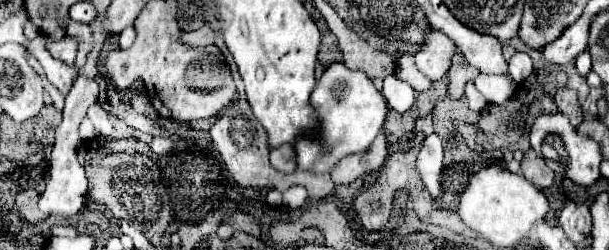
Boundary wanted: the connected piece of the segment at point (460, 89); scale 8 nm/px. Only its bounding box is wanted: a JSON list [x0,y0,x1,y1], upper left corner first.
[450,59,476,99]

